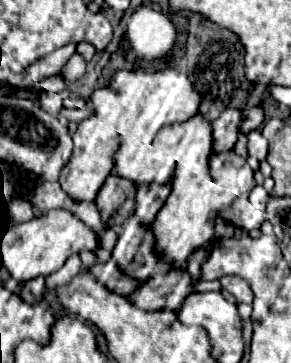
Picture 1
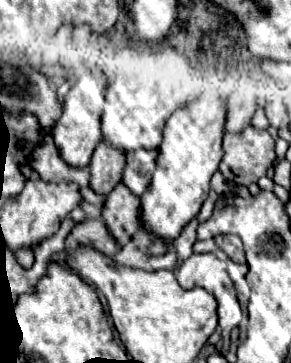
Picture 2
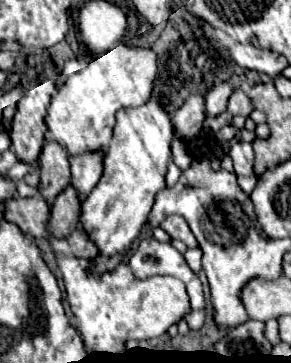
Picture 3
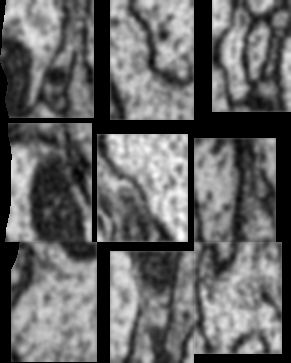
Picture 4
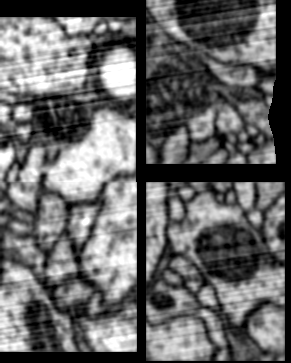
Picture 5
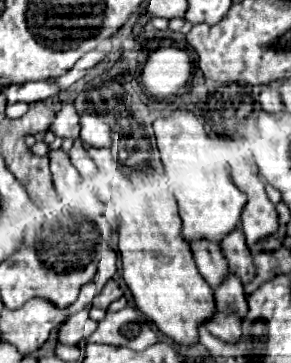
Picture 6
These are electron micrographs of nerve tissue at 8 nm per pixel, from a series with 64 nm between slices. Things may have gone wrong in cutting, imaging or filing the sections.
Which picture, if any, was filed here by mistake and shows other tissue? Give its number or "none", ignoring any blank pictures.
4

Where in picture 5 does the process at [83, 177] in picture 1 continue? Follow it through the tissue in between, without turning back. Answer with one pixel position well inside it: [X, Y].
[24, 189]

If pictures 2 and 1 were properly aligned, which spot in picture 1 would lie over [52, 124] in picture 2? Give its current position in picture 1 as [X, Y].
[55, 165]

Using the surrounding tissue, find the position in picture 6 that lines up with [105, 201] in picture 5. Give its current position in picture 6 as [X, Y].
[174, 232]

